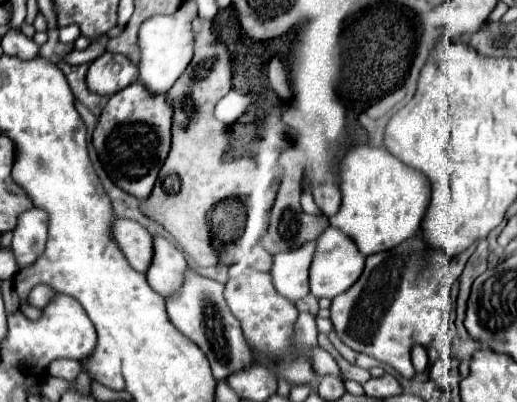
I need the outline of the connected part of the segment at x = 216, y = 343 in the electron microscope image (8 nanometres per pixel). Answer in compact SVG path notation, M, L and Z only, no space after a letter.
M187 267L181 289L175 295L167 297L169 321L185 337L189 337L193 343L197 343L197 347L207 355L217 381L241 371L245 365L255 363L255 357L241 335L241 325L235 319L235 315L229 311L229 305L223 297L223 289L225 289L225 285L195 273L193 267Z

